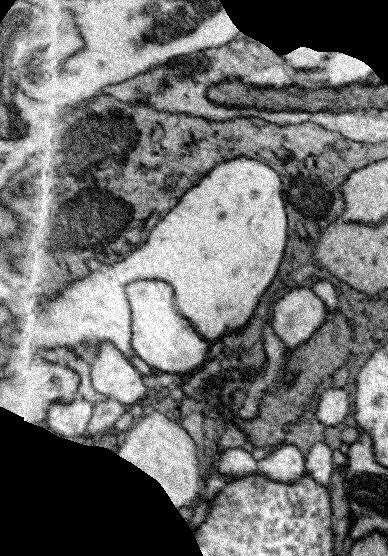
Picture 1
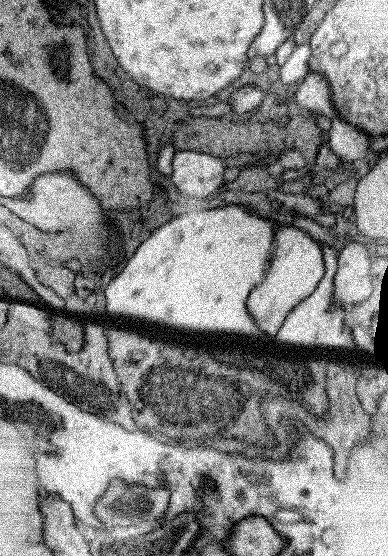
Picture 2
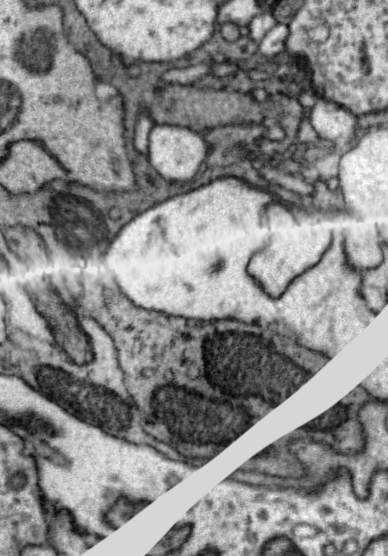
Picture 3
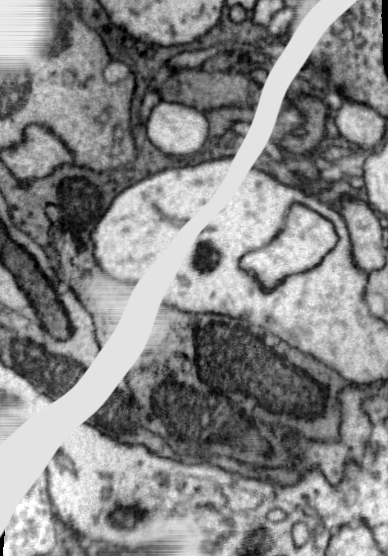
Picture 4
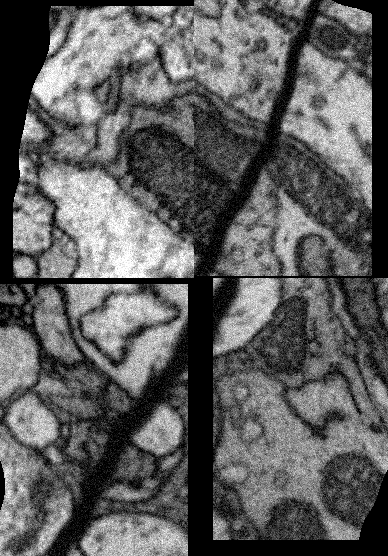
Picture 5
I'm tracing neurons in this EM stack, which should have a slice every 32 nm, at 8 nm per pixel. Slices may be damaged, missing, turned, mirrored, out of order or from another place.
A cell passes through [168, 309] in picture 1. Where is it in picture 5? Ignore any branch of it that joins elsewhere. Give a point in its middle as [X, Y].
[107, 327]

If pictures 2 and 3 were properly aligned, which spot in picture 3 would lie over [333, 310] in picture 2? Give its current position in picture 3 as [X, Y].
[343, 279]

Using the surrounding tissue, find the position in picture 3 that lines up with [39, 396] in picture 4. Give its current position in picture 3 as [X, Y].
[68, 420]

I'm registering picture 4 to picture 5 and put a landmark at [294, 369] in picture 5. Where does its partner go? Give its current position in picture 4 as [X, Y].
[66, 185]

